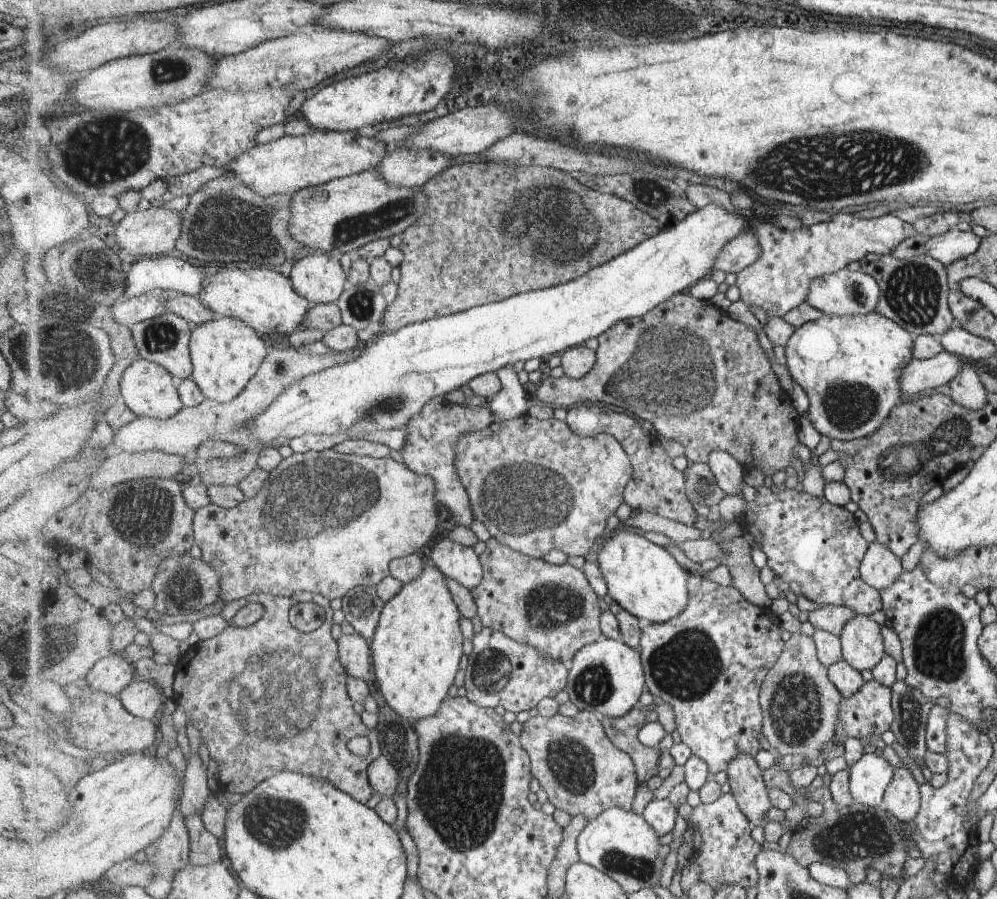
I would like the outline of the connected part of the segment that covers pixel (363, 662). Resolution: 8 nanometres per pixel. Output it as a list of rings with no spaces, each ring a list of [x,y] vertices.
[[[354,632],[342,635],[337,641],[340,651],[340,662],[348,676],[371,681],[372,646],[371,642]]]

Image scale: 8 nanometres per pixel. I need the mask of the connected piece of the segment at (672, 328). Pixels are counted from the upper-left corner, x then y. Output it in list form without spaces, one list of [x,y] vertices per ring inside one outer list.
[[[683,292],[675,294],[643,317],[632,317],[628,321],[619,322],[610,330],[605,330],[605,333],[601,334],[598,340],[600,343],[596,352],[598,362],[592,372],[589,372],[583,379],[571,379],[566,375],[561,378],[545,376],[537,387],[530,388],[529,396],[531,401],[549,406],[553,410],[561,408],[570,410],[572,407],[583,403],[599,403],[609,408],[615,408],[617,411],[625,411],[640,420],[648,420],[658,435],[680,443],[685,449],[684,456],[692,463],[709,463],[713,452],[724,451],[729,452],[745,468],[745,471],[758,469],[767,477],[771,477],[779,471],[791,471],[793,458],[798,458],[795,448],[800,444],[799,419],[802,415],[797,412],[797,408],[789,401],[789,395],[783,390],[777,374],[773,372],[769,356],[763,350],[763,346],[759,344],[757,332],[752,327],[741,324],[741,322],[735,322],[733,318],[729,318],[724,310],[716,308],[709,301],[694,298],[688,292]]]

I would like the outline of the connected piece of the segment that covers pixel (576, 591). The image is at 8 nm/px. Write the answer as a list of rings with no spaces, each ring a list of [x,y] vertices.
[[[495,537],[486,542],[487,548],[480,560],[484,569],[483,583],[472,591],[482,627],[504,633],[513,640],[536,647],[553,659],[569,666],[579,650],[603,639],[601,634],[601,604],[599,596],[593,589],[582,569],[571,564],[556,565],[545,559],[533,559],[521,551],[513,550]]]

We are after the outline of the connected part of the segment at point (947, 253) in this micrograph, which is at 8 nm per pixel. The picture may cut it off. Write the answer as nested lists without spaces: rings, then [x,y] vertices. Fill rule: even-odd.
[[[956,227],[944,234],[930,237],[925,242],[925,255],[947,266],[954,261],[970,256],[977,250],[980,238],[970,232],[961,232]]]

